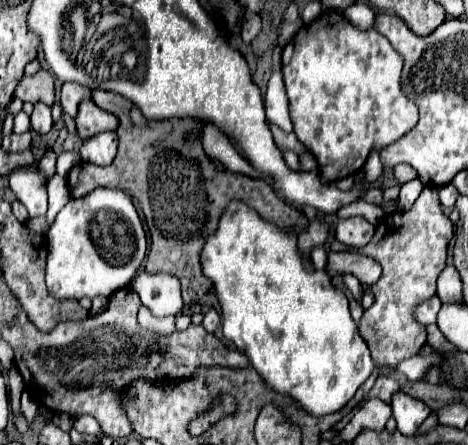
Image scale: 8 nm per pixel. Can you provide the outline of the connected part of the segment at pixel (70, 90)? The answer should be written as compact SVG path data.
M75 82L63 84L59 100L61 100L63 110L65 110L71 118L75 118L75 116L77 116L79 102L81 102L81 100L91 100L91 88L81 86L81 84L75 84Z

